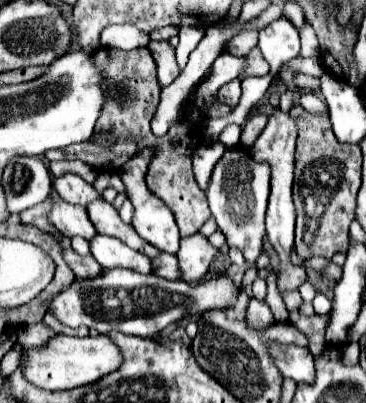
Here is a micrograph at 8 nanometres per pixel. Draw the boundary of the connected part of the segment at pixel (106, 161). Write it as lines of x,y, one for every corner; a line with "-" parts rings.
109,48
107,60
99,60
97,68
103,76
103,94
107,96
107,102
103,104
103,112
95,124
95,134
113,134
115,144
113,146
101,146
95,140
87,140
83,144
73,144
63,150
65,160
81,160
89,164
93,170
101,172
115,172
121,168
135,152
157,146
157,138
151,134
149,122
155,114
155,108
159,104
159,82
157,82
157,66
151,56
149,48
135,48
135,50
119,50

